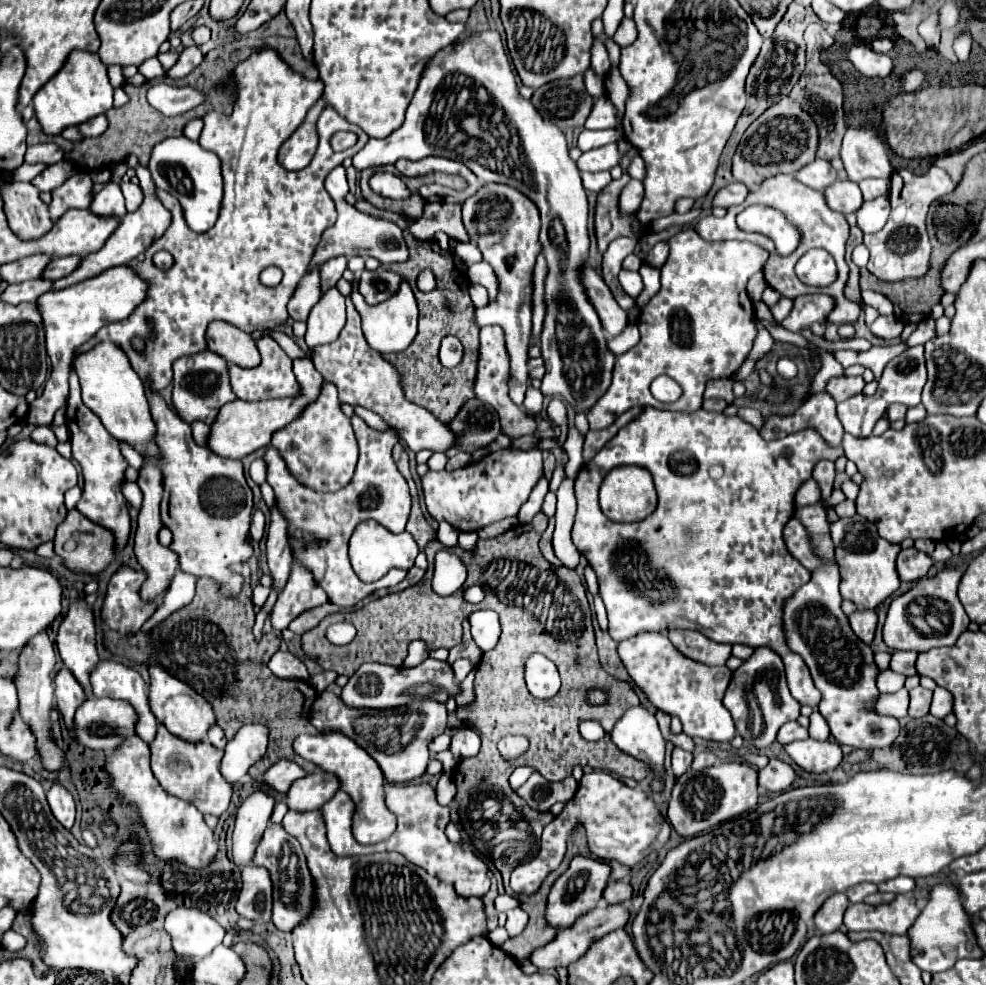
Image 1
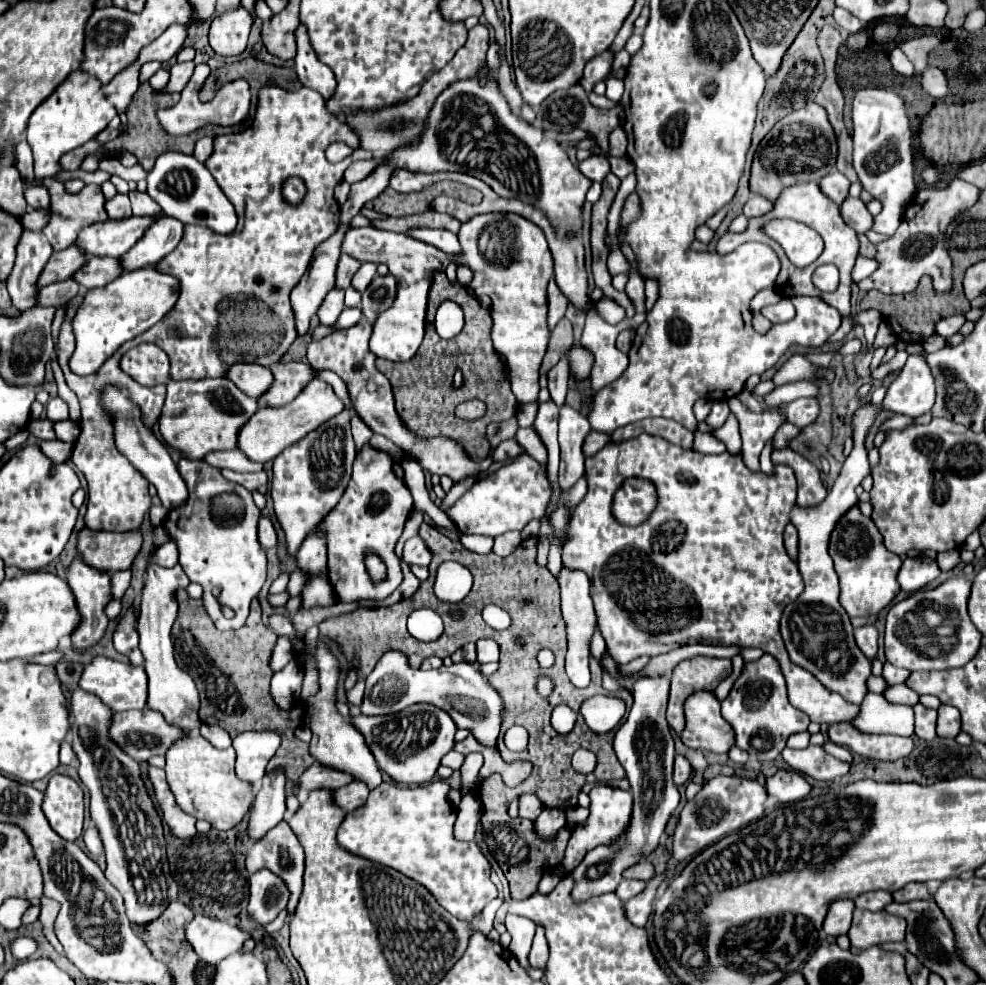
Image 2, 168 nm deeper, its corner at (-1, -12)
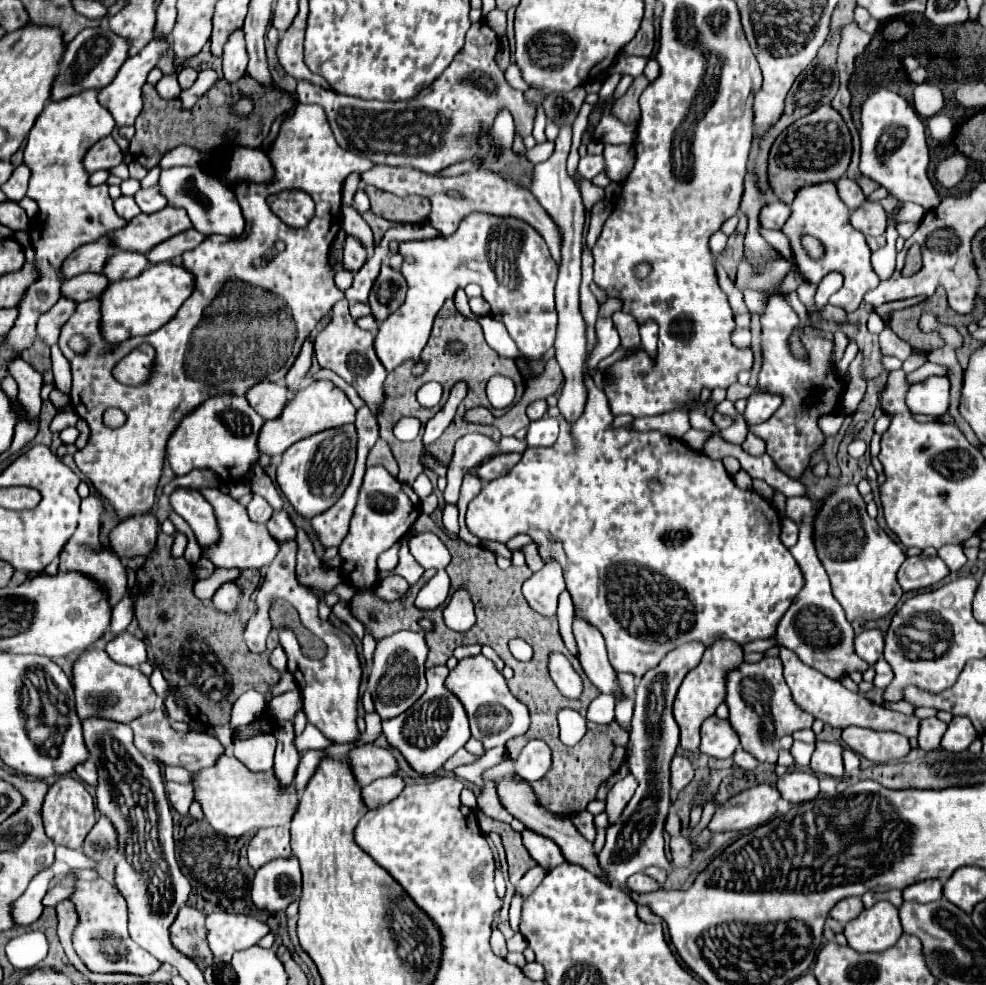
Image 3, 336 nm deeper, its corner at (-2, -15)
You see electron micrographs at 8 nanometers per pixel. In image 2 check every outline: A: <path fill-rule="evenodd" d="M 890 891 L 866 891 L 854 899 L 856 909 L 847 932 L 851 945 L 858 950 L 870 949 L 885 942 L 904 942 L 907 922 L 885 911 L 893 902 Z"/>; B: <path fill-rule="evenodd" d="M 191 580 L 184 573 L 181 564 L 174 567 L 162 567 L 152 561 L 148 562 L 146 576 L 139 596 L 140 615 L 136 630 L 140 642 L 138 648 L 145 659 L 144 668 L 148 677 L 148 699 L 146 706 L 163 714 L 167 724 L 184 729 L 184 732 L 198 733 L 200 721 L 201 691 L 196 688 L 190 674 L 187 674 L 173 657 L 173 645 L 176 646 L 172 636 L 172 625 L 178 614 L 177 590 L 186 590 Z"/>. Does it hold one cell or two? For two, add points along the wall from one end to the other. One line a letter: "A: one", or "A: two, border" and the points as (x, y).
A: two, border (856, 908), (870, 910), (884, 910)
B: one

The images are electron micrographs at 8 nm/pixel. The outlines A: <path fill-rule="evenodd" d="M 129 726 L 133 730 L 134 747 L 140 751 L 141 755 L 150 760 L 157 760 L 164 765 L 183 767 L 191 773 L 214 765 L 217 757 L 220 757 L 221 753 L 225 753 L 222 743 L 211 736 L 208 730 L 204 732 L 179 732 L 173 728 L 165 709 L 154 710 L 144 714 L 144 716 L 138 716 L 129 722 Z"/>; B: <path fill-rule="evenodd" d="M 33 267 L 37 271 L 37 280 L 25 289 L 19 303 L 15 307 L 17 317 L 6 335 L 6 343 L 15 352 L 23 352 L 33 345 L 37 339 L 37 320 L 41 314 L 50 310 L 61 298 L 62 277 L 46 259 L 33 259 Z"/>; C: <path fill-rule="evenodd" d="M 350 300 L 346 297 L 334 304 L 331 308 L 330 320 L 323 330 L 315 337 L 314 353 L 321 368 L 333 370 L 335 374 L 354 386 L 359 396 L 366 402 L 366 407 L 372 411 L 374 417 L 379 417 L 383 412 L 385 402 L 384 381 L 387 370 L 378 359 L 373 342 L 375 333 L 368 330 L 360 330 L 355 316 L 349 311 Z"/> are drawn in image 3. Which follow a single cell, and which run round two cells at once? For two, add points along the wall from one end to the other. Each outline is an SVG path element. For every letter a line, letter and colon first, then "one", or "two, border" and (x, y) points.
A: one
B: one
C: one

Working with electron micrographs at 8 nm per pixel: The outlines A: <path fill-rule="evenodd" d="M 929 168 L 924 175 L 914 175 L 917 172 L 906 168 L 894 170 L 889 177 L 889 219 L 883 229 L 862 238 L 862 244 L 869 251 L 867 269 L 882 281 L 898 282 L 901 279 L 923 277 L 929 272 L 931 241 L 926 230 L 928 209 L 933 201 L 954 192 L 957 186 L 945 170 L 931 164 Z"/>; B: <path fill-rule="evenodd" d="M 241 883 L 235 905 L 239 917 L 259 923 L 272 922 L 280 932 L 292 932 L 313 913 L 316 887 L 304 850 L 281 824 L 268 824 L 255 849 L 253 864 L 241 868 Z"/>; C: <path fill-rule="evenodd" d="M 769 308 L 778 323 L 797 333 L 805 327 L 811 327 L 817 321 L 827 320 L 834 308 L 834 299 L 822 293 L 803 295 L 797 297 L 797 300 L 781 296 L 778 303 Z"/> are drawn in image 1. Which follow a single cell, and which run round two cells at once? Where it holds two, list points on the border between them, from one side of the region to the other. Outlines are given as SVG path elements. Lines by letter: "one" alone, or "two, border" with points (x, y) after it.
A: one
B: two, border (253, 864), (263, 866), (271, 881), (271, 921)
C: two, border (794, 300), (791, 310), (783, 319), (782, 324)

